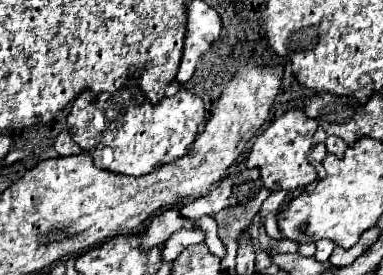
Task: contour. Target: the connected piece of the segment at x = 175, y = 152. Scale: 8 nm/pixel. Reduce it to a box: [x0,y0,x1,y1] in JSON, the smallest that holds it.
[67,86,203,176]

